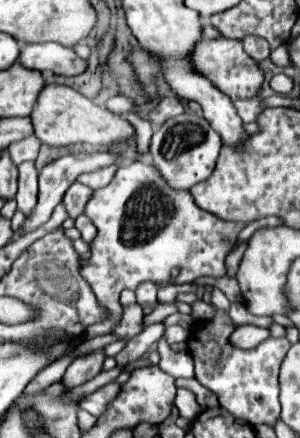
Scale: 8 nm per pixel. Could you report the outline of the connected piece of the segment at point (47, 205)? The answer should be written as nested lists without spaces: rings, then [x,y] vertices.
[[[79,152],[47,164],[39,174],[39,202],[35,206],[35,216],[25,220],[25,232],[35,230],[51,218],[53,208],[63,200],[67,188],[77,180],[79,174],[93,172],[115,162],[117,156],[107,152]]]

